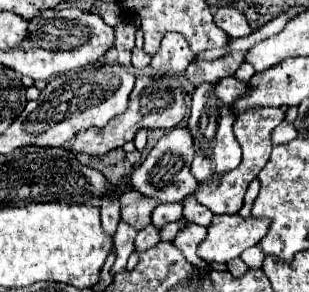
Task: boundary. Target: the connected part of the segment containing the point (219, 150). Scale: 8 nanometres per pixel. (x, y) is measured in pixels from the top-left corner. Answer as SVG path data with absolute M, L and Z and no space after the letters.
M204 82L204 86L196 88L192 94L192 114L188 118L188 130L194 140L194 162L192 162L192 176L198 180L198 184L204 184L206 180L212 180L214 176L224 176L232 172L240 164L240 144L236 142L236 136L232 132L232 124L236 120L236 114L228 110L228 104L216 102L216 98L210 96L212 82Z

